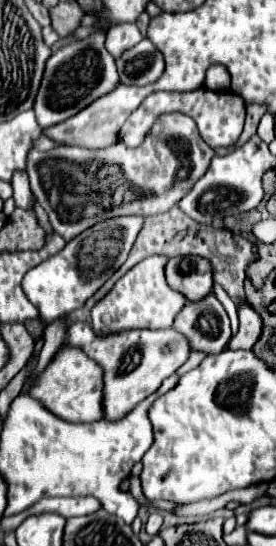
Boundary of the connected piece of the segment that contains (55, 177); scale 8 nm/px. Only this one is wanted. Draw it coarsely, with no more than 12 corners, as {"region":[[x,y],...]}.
{"region":[[186,115],[136,149],[30,151],[54,231],[168,211],[214,149]]}

